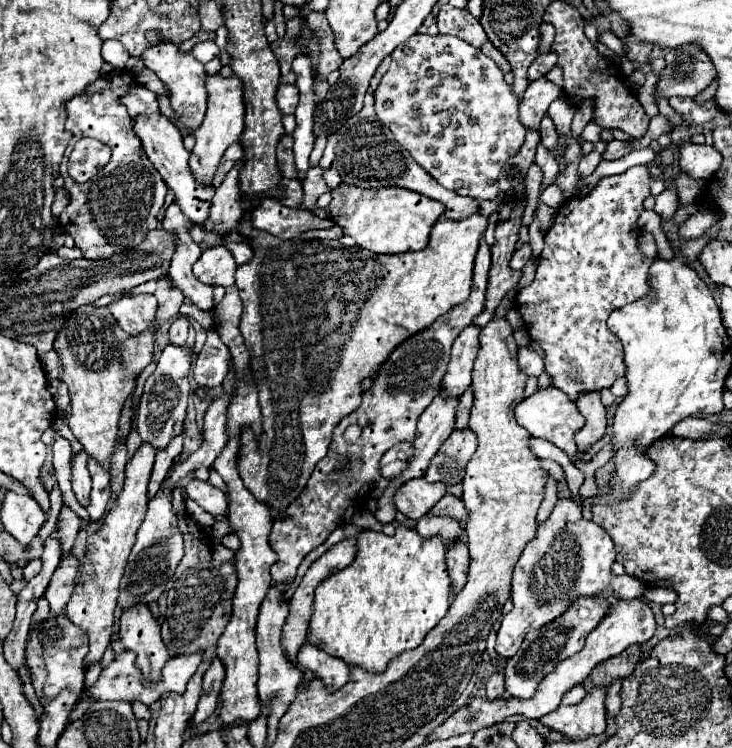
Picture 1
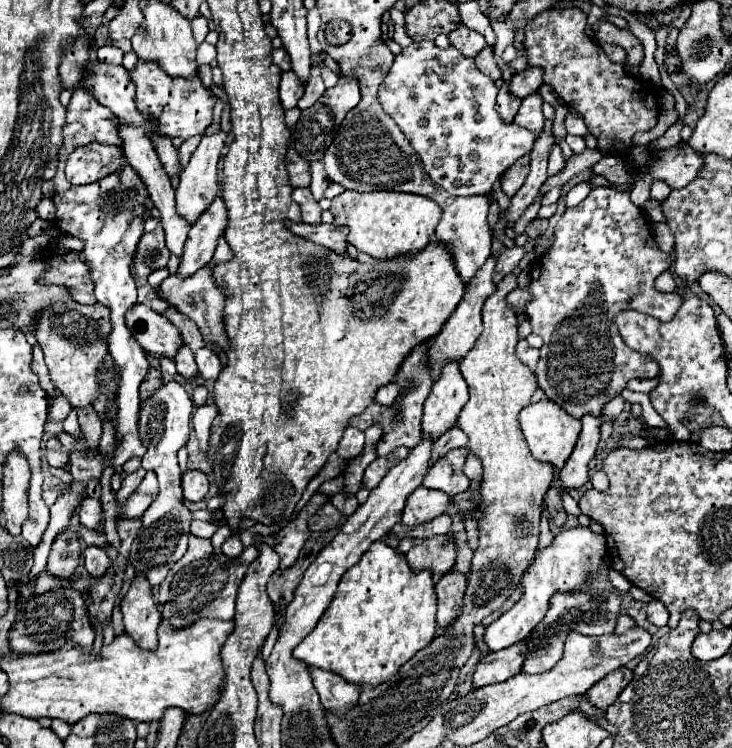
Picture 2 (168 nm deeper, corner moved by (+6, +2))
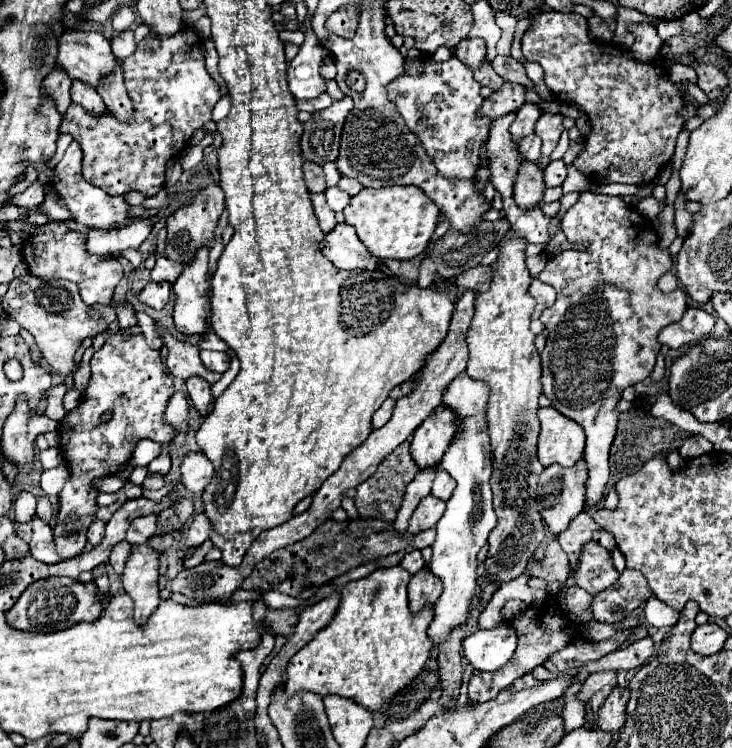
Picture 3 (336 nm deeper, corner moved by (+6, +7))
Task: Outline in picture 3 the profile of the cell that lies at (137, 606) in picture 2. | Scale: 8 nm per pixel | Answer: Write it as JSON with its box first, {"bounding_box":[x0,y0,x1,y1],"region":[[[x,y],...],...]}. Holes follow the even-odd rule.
{"bounding_box":[121,544,161,626],"region":[[[141,544],[131,550],[121,580],[125,592],[131,596],[135,604],[133,620],[137,626],[147,624],[149,616],[159,606],[161,598],[157,586],[157,578],[159,578],[157,570],[159,570],[159,558],[149,546]]]}

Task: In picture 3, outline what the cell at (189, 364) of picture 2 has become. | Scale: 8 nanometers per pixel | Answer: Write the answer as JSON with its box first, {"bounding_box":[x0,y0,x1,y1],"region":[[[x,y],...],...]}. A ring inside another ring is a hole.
{"bounding_box":[185,376,211,414],"region":[[[191,376],[189,380],[185,380],[185,384],[187,384],[187,394],[195,404],[195,408],[201,414],[207,414],[211,406],[211,390],[209,390],[211,384],[207,380],[201,380],[199,376]]]}

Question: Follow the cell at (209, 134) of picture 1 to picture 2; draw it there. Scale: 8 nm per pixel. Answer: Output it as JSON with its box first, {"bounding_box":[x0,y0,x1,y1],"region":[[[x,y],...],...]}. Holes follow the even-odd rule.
{"bounding_box":[177,131,225,225],"region":[[[219,131],[215,135],[203,135],[199,147],[191,155],[189,165],[181,173],[181,183],[177,187],[177,213],[181,217],[185,217],[185,221],[189,225],[193,225],[201,217],[201,213],[215,201],[215,197],[221,191],[221,187],[217,183],[217,163],[219,163],[219,151],[223,147],[223,139],[225,139],[223,131]]]}

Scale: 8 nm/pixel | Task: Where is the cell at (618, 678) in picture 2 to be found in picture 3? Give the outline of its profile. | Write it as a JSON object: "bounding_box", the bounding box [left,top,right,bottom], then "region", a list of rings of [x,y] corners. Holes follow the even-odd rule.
{"bounding_box":[597,684,629,732],"region":[[[617,684],[613,692],[605,698],[605,704],[601,706],[597,728],[607,730],[607,732],[619,732],[625,722],[627,702],[629,702],[629,690]]]}

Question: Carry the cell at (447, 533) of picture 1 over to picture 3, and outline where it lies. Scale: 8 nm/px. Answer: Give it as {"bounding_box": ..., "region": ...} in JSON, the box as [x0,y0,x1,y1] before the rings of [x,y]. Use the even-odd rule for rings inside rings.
{"bounding_box":[409,568,441,612],"region":[[[421,568],[417,574],[411,574],[409,580],[409,606],[413,612],[421,610],[427,602],[435,604],[435,600],[441,596],[441,580],[433,576],[431,568]]]}

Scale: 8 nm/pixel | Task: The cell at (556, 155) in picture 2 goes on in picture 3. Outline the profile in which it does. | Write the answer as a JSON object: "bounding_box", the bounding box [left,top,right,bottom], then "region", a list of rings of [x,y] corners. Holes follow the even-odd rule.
{"bounding_box":[543,158,567,188],"region":[[[559,158],[559,160],[551,160],[543,174],[545,174],[545,184],[547,184],[547,188],[551,188],[551,186],[561,186],[563,180],[565,180],[565,176],[567,176],[567,166],[565,166],[565,162],[563,162],[561,158]]]}

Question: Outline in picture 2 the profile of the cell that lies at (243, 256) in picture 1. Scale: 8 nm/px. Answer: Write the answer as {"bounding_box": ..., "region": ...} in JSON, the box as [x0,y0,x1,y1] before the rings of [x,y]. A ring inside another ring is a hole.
{"bounding_box":[213,237,233,263],"region":[[[221,237],[221,239],[219,239],[219,245],[217,245],[217,251],[215,251],[213,261],[215,261],[215,263],[223,263],[223,261],[229,261],[231,257],[233,257],[233,253],[231,253],[231,249],[229,249],[229,245],[227,245],[225,237]]]}

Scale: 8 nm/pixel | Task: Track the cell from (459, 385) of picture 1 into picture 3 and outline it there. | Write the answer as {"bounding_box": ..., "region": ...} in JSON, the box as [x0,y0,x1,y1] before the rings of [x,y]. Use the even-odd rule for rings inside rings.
{"bounding_box":[409,404,457,468],"region":[[[439,404],[439,408],[433,410],[409,438],[411,456],[415,458],[419,468],[431,468],[441,462],[445,448],[449,448],[449,442],[455,436],[455,430],[457,416],[453,416],[449,408],[441,408]]]}

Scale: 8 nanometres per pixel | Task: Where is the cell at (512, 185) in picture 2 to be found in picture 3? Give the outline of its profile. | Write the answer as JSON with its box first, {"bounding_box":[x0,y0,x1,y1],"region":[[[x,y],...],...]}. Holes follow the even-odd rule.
{"bounding_box":[513,162,545,208],"region":[[[521,162],[521,168],[515,176],[513,198],[519,208],[533,208],[543,200],[545,182],[543,172],[535,162]]]}

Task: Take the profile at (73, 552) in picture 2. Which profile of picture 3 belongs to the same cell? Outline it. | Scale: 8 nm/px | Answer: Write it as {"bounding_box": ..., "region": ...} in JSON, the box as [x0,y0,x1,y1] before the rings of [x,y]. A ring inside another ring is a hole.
{"bounding_box":[53,334,175,558],"region":[[[115,334],[97,350],[91,358],[91,380],[75,410],[71,410],[59,424],[59,450],[71,468],[71,478],[59,492],[59,514],[53,528],[57,554],[73,558],[83,552],[87,544],[87,526],[97,510],[97,490],[91,486],[95,478],[115,474],[119,466],[127,464],[135,444],[141,438],[155,442],[167,442],[173,436],[171,426],[163,424],[161,412],[165,412],[167,400],[175,392],[169,370],[165,368],[161,354],[147,346],[143,334]],[[111,412],[109,422],[101,422],[101,414]]]}

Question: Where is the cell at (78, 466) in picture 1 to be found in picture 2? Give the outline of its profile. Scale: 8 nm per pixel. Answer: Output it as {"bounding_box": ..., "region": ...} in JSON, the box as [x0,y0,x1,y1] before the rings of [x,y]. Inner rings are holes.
{"bounding_box":[79,499,101,531],"region":[[[85,499],[79,509],[79,519],[83,527],[97,531],[101,523],[101,503],[97,499]]]}

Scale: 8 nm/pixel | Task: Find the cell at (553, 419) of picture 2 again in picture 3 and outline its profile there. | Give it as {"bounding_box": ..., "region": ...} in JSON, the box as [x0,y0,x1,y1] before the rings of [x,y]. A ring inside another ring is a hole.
{"bounding_box":[537,406,585,466],"region":[[[553,406],[539,408],[537,418],[541,422],[537,452],[543,466],[561,464],[573,466],[585,450],[585,432],[567,416],[559,414]]]}

